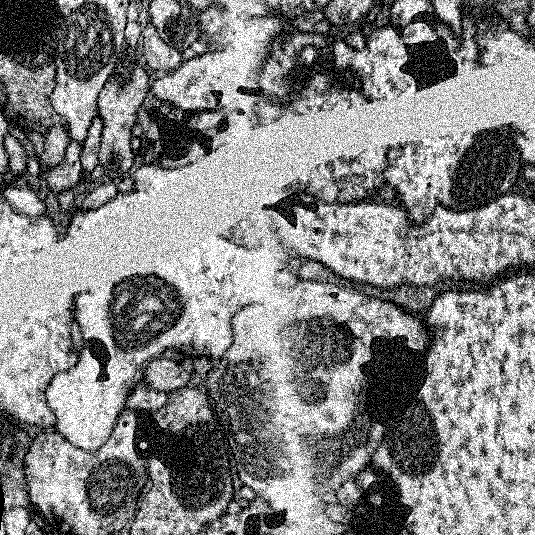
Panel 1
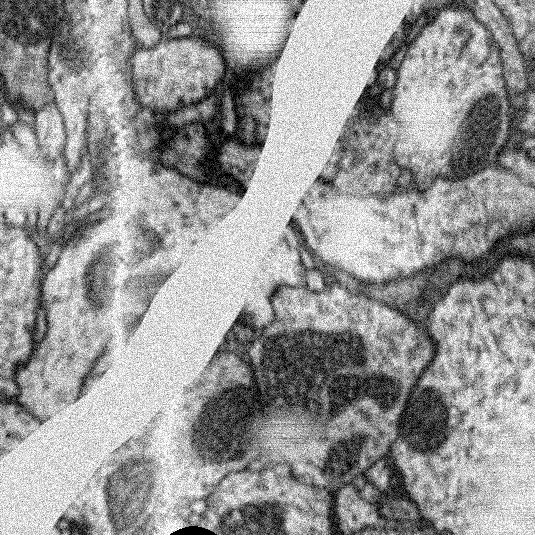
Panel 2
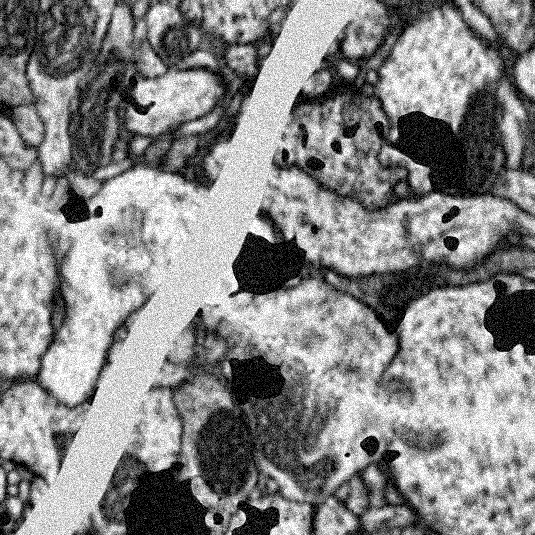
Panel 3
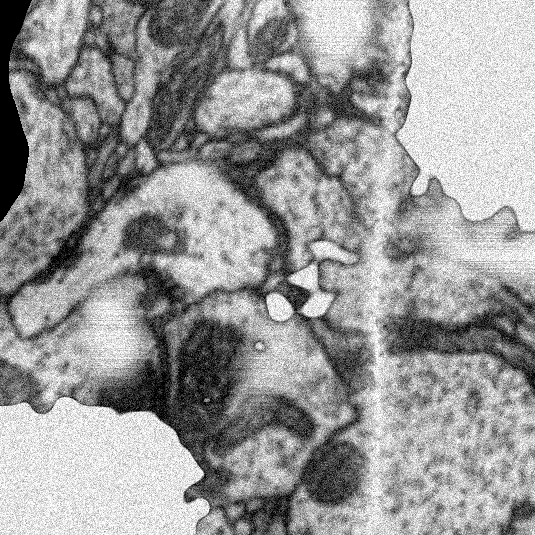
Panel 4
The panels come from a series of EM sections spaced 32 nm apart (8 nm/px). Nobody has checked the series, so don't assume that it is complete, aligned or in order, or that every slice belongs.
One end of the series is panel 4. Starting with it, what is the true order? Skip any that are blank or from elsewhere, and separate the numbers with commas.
4, 3, 2, 1

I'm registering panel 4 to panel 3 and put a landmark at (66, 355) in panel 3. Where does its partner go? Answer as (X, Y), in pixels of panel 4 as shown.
(45, 293)

